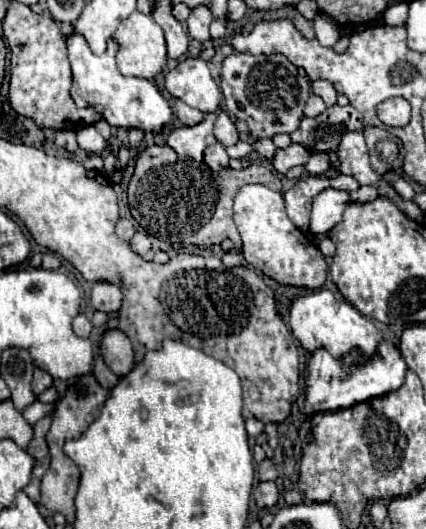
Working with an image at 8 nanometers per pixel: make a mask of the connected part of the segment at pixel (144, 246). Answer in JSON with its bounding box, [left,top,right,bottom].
[130,235,150,255]

